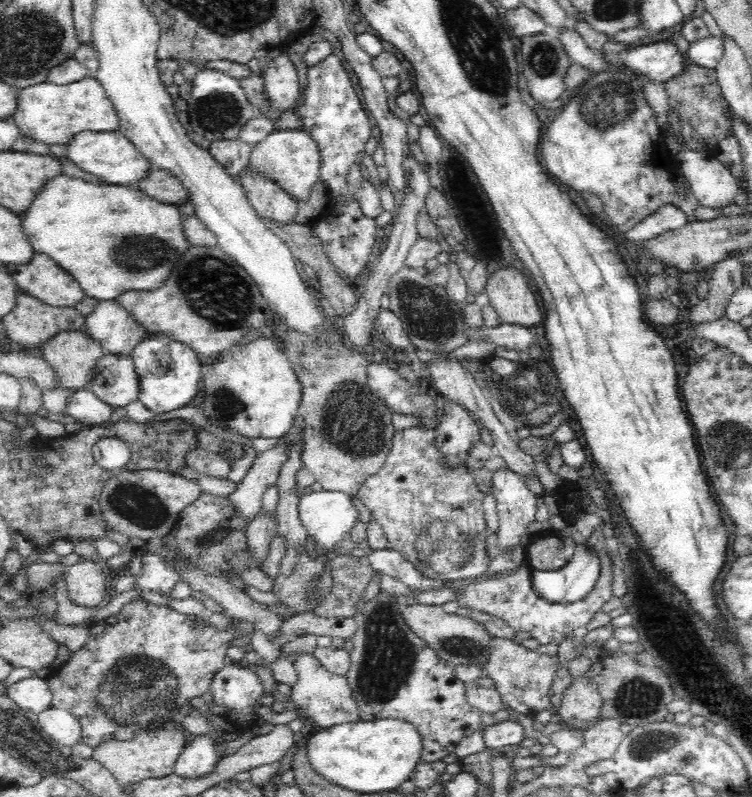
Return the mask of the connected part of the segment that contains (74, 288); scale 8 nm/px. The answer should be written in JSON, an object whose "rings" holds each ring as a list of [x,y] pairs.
{"rings":[[[35,253],[26,265],[8,265],[7,270],[18,290],[43,304],[74,307],[83,298],[76,281],[44,254]]]}

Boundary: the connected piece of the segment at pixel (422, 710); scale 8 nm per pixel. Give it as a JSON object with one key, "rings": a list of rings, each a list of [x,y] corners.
{"rings":[[[381,590],[355,614],[357,630],[351,638],[353,649],[350,670],[346,676],[347,682],[351,687],[352,697],[358,702],[362,721],[374,722],[392,718],[414,726],[422,739],[421,760],[428,763],[440,761],[454,753],[456,746],[481,726],[481,717],[484,714],[468,703],[467,685],[458,680],[454,671],[455,665],[440,658],[434,649],[426,645],[426,641],[408,627],[402,616],[399,616],[399,611],[405,606],[392,602],[391,596],[390,593]]]}

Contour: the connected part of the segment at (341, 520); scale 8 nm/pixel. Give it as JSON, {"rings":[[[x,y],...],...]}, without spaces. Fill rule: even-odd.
{"rings":[[[322,490],[322,492],[312,492],[306,496],[300,496],[300,518],[303,528],[306,529],[307,536],[314,536],[314,540],[325,550],[332,549],[344,538],[350,535],[350,530],[360,518],[360,512],[354,506],[353,496],[342,492],[332,492]]]}

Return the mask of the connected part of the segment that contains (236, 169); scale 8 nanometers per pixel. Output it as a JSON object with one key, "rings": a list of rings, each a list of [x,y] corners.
{"rings":[[[239,137],[233,139],[210,141],[207,150],[213,155],[221,166],[230,174],[238,176],[245,166],[249,164],[253,146]]]}

